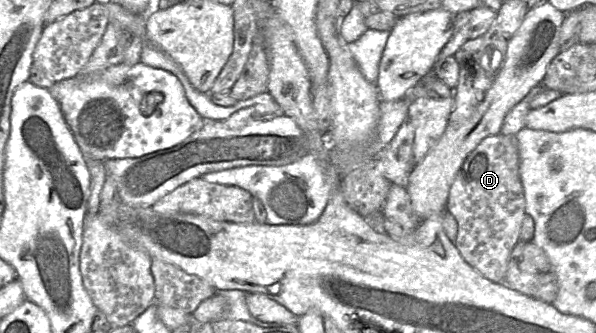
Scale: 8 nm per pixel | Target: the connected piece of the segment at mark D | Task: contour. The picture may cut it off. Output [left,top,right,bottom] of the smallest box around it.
[445,133,526,283]

